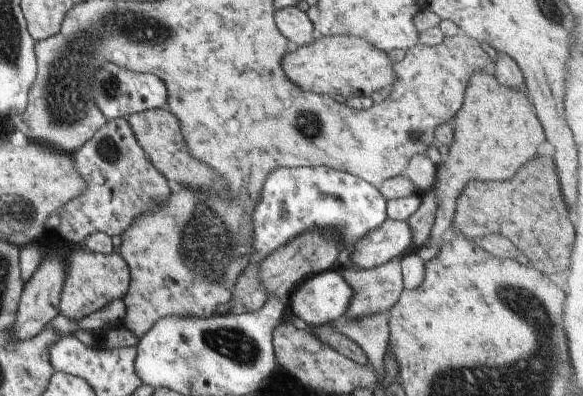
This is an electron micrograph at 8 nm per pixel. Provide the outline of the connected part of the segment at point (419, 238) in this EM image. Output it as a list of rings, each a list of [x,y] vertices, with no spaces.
[[[432,190],[423,192],[420,196],[422,201],[420,207],[406,221],[414,235],[412,245],[410,245],[411,251],[417,251],[429,243],[434,215],[436,215],[436,207],[438,207],[438,199]]]

